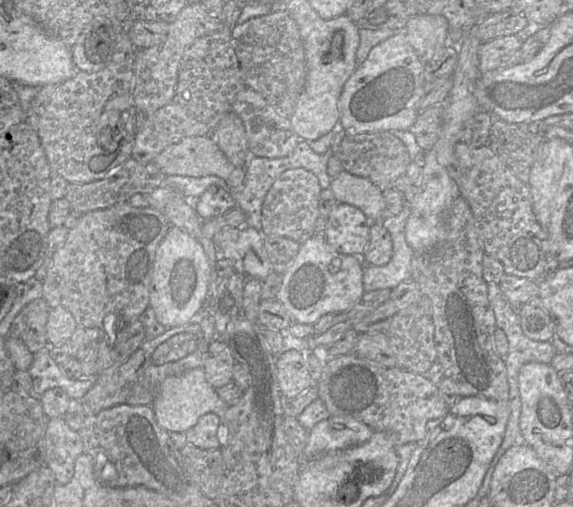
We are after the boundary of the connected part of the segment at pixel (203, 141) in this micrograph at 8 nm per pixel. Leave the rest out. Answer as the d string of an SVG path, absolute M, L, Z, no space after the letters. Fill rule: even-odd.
M210 136L183 138L180 142L161 151L152 160L152 163L165 177L187 176L199 178L209 175L217 176L227 182L231 195L232 193L240 193L244 188L244 170L233 166Z

